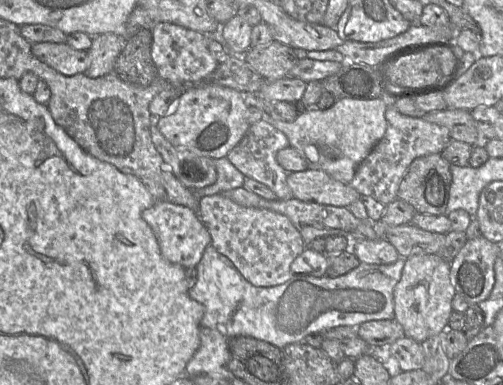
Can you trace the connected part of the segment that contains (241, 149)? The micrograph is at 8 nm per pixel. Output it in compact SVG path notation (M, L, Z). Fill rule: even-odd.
M261 119L250 125L243 139L227 154L227 159L245 176L269 187L277 196L277 200L292 198L287 184L288 172L277 162L276 154L281 149L290 146L286 135Z

